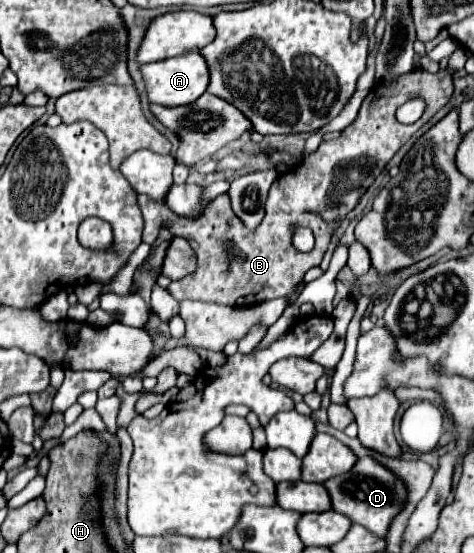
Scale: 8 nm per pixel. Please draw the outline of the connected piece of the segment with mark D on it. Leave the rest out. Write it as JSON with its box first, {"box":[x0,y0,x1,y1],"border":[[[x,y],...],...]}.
{"box":[323,457,405,537],"border":[[[373,457],[359,459],[351,471],[327,479],[323,483],[329,497],[331,497],[331,509],[345,515],[351,523],[363,525],[367,531],[383,537],[383,531],[387,531],[387,523],[391,523],[391,515],[395,511],[401,511],[405,503],[405,485],[383,465],[379,465]]]}

